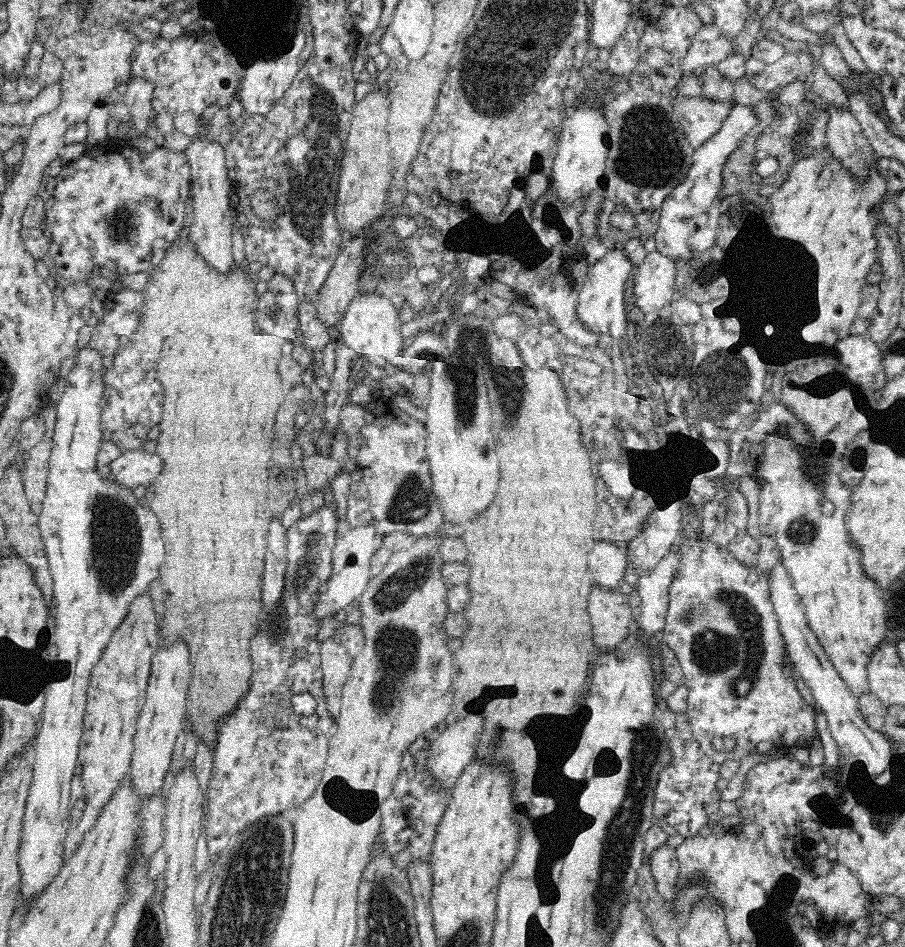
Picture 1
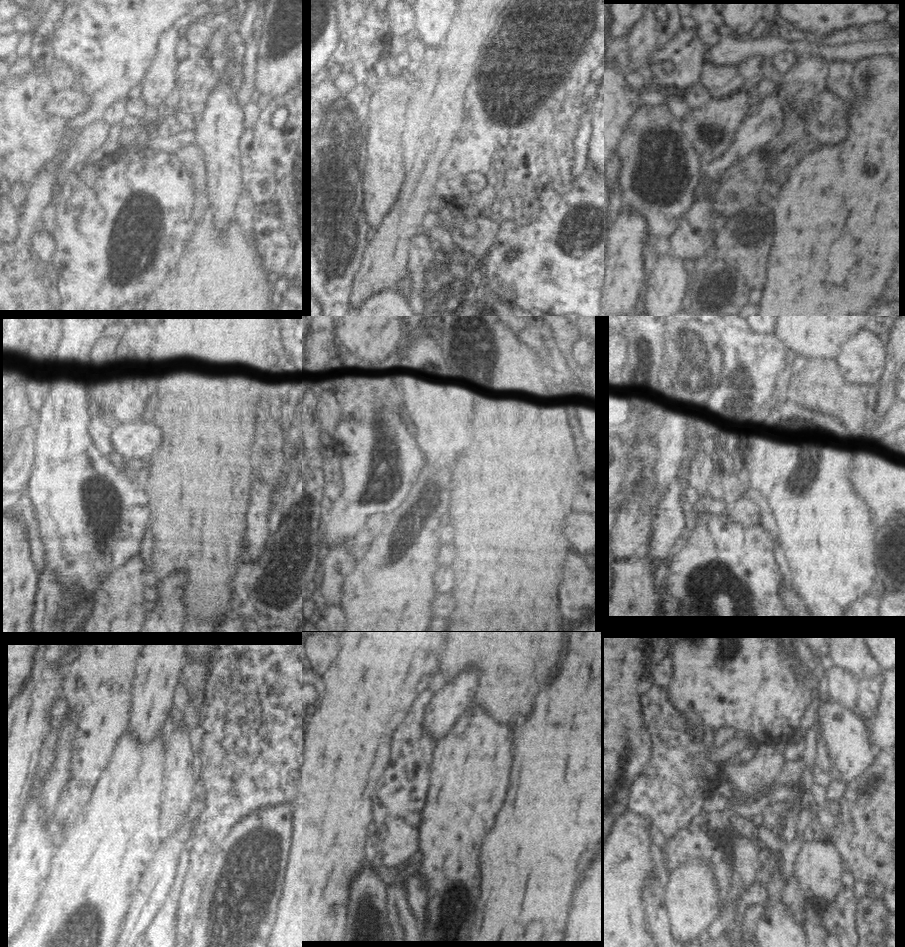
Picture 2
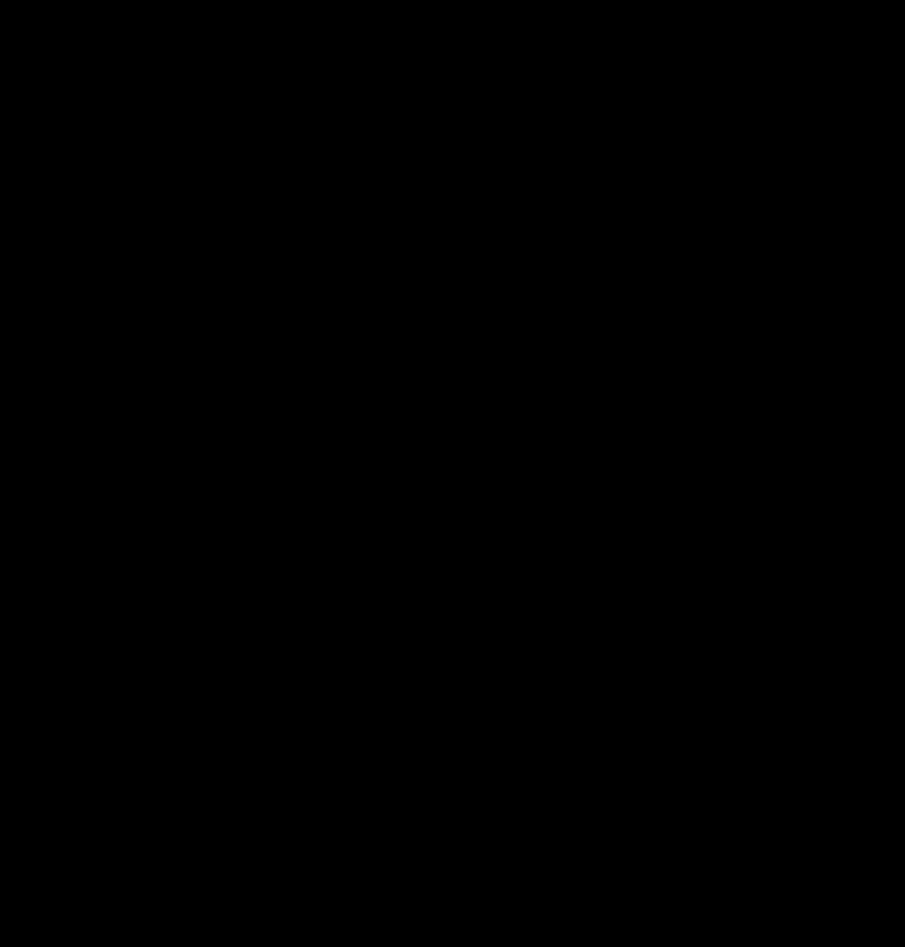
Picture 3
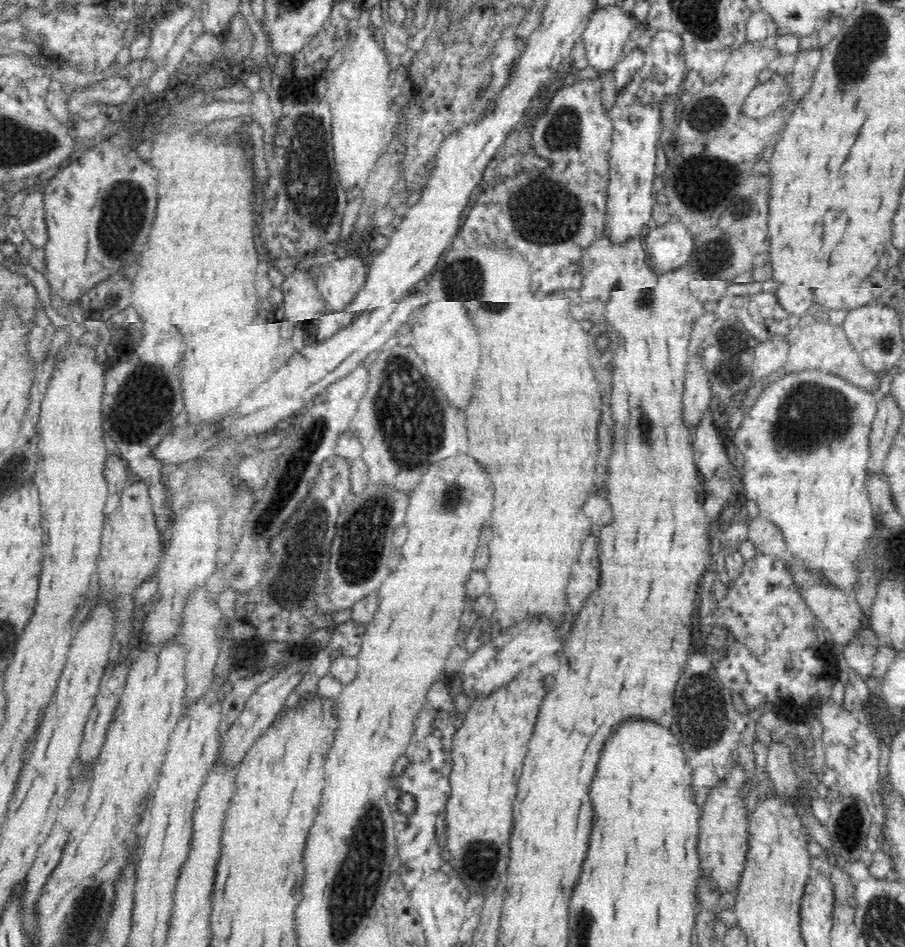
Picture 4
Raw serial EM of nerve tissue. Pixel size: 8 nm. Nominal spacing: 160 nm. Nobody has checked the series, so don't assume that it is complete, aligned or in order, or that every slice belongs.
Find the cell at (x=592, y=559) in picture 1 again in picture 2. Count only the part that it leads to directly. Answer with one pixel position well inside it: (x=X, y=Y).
(x=584, y=530)

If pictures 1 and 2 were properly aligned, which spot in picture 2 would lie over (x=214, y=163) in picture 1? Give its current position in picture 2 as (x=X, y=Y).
(x=228, y=169)

